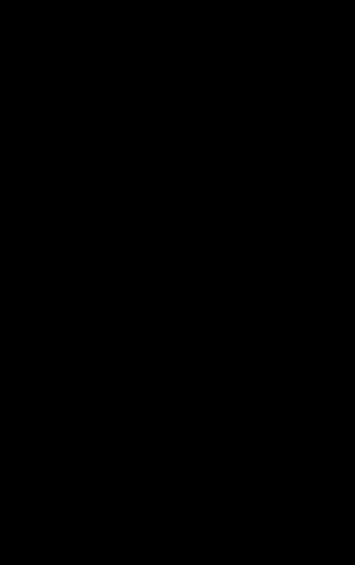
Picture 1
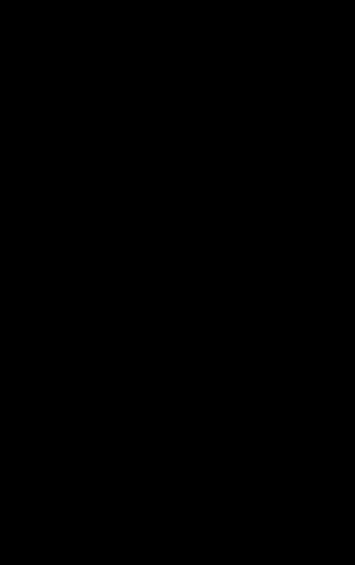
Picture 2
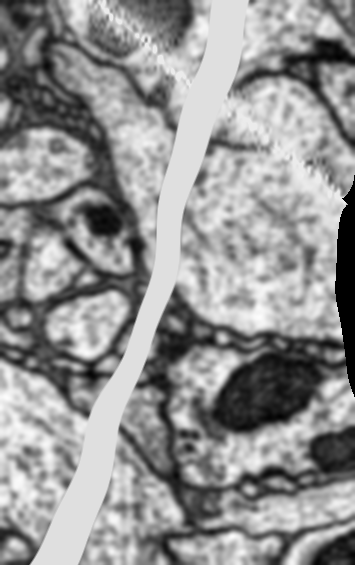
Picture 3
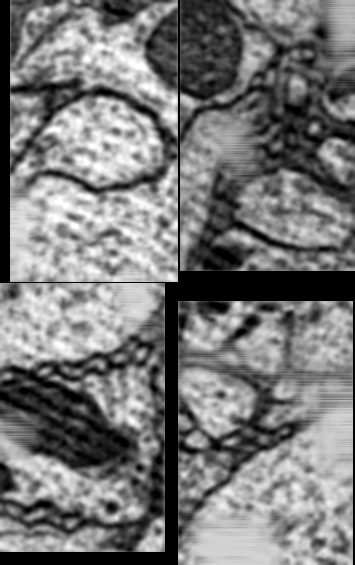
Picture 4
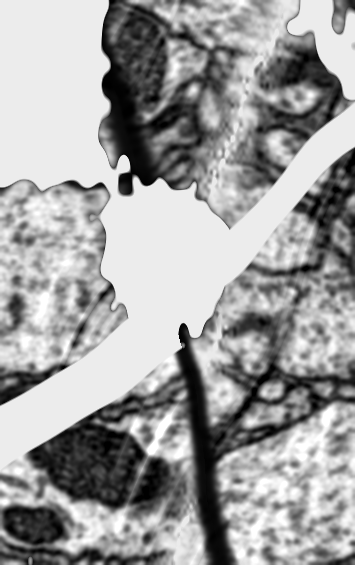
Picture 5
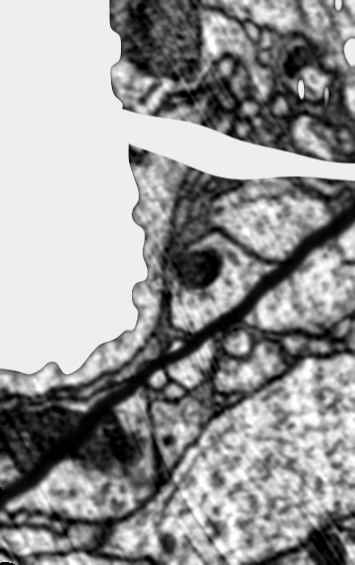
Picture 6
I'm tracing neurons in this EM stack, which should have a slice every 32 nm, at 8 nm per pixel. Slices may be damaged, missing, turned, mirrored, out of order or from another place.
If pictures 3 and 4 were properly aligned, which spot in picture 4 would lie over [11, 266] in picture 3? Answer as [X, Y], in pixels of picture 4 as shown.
[303, 336]

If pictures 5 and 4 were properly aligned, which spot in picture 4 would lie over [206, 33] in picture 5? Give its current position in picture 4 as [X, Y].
[283, 32]

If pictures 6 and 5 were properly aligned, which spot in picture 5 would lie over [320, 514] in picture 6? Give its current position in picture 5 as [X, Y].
[308, 556]

